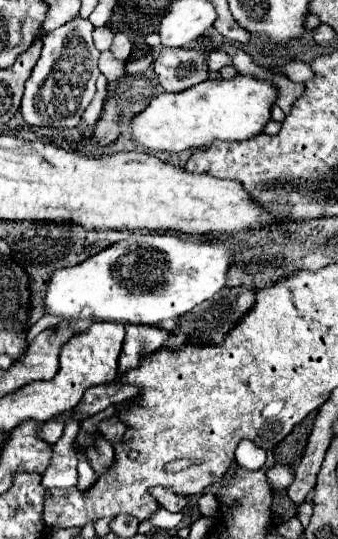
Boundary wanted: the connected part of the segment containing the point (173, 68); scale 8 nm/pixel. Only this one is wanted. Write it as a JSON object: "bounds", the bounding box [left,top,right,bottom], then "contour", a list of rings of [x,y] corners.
{"bounds":[154,37,214,93],"contour":[[[208,37],[198,39],[198,47],[184,49],[184,47],[168,47],[164,49],[158,59],[154,61],[154,71],[160,85],[168,93],[180,93],[196,83],[208,79],[208,53],[214,51],[210,47]]]}

